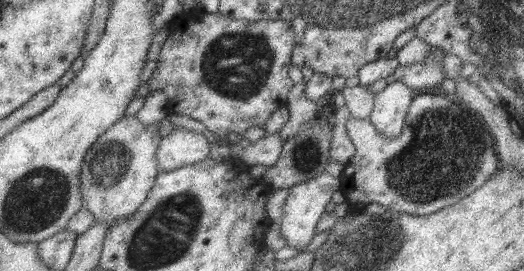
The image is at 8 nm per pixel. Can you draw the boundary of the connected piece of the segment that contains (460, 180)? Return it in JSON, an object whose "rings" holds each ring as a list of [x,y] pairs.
{"rings":[[[418,94],[411,100],[398,136],[388,138],[374,128],[367,118],[349,115],[345,124],[347,136],[356,153],[344,165],[339,190],[349,208],[354,204],[376,202],[397,213],[427,215],[458,202],[476,190],[498,166],[493,136],[477,113],[463,104],[449,102],[444,96]]]}

